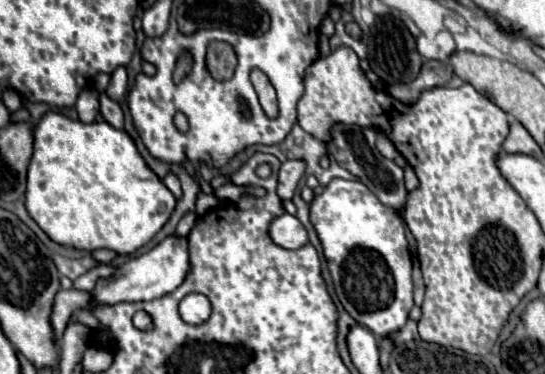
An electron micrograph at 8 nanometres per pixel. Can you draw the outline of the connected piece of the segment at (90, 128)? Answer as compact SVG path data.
M59 112L43 114L33 126L33 156L27 170L25 206L29 216L53 242L77 250L109 248L119 254L131 254L163 228L175 204L175 196L145 166L133 140L123 130L115 130L107 122L83 124Z

